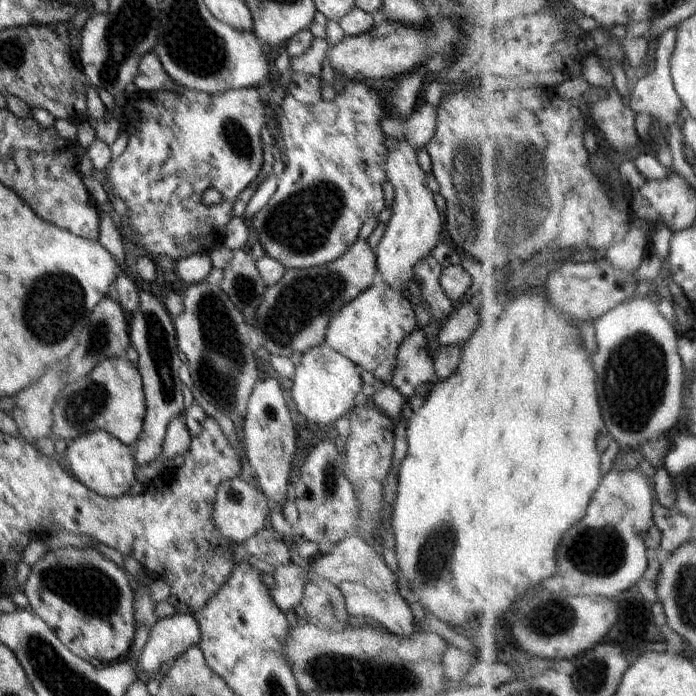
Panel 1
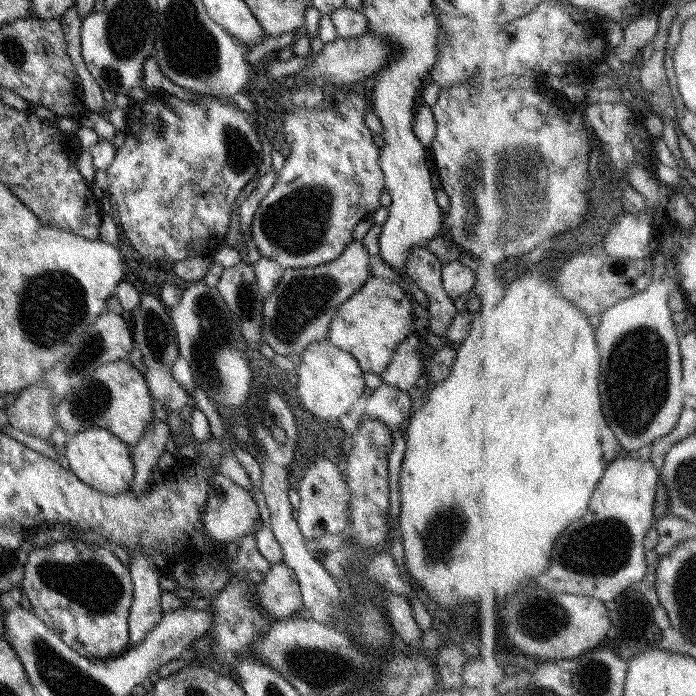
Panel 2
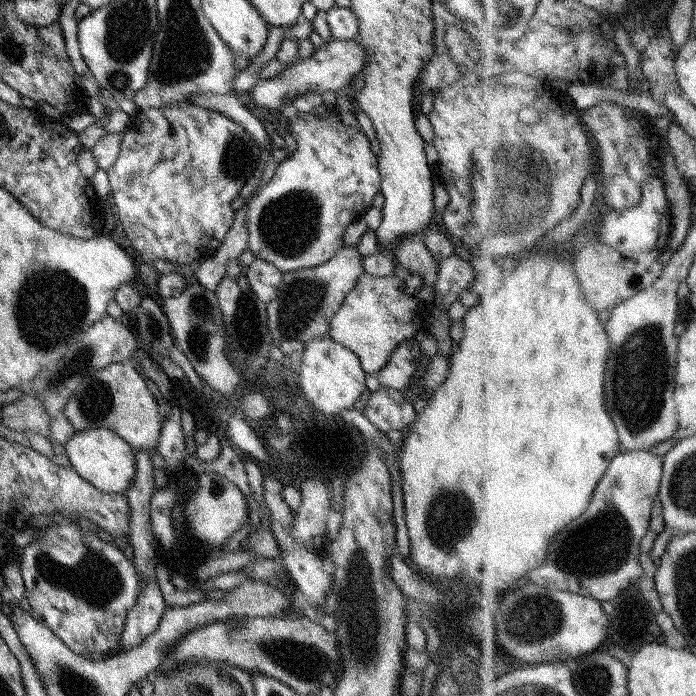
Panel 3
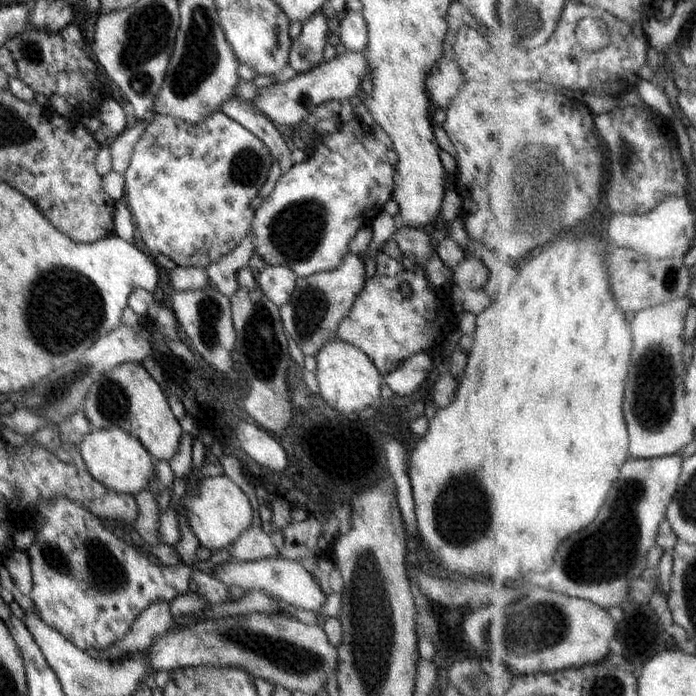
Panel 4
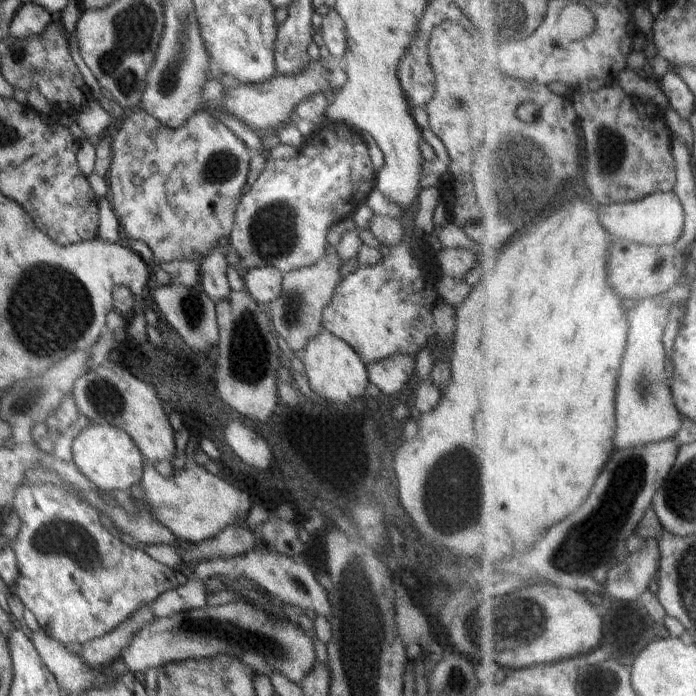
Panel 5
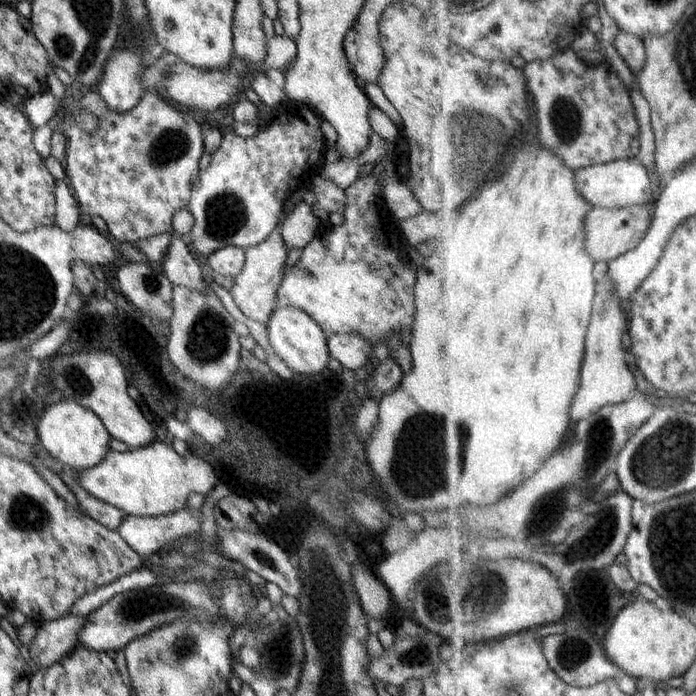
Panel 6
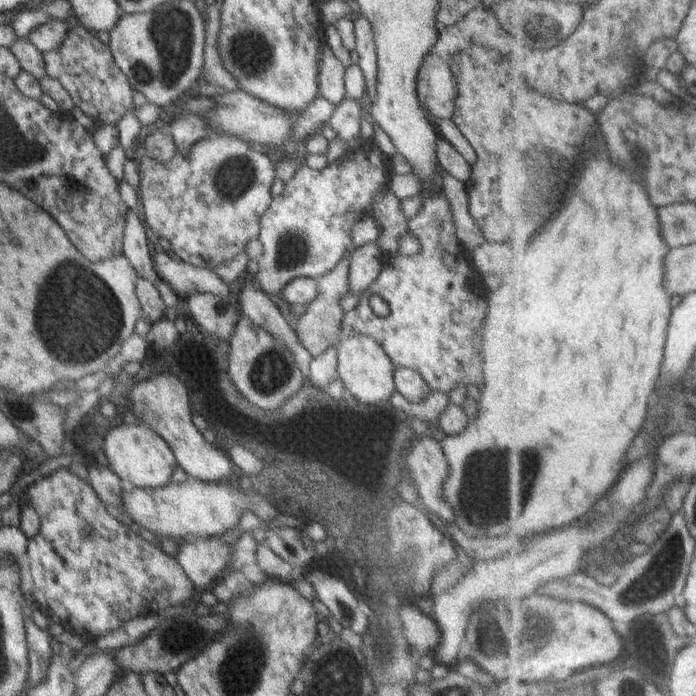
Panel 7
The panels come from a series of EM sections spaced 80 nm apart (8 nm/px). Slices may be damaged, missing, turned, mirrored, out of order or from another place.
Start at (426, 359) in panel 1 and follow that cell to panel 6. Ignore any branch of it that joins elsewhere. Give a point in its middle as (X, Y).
(351, 350)

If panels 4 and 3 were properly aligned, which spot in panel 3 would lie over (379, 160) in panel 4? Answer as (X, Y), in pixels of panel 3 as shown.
(363, 155)

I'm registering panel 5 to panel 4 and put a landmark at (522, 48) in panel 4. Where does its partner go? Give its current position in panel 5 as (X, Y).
(504, 41)

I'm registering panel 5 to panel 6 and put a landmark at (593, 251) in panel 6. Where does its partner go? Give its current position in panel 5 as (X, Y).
(633, 283)

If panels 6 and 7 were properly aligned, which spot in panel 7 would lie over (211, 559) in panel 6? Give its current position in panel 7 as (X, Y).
(271, 589)

